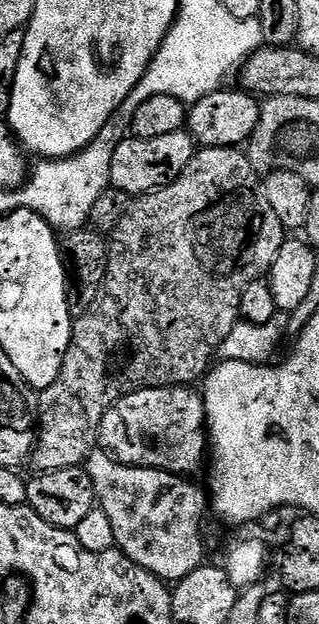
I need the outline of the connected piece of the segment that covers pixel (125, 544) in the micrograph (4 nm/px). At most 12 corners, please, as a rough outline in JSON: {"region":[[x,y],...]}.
{"region":[[108,451],[83,466],[113,543],[166,583],[206,564],[207,493]]}

